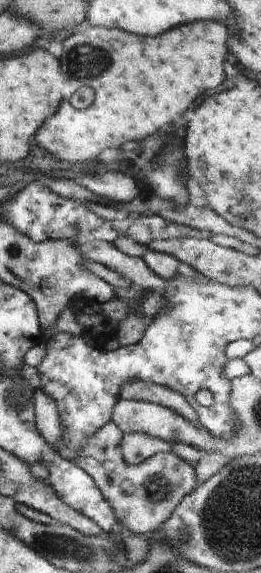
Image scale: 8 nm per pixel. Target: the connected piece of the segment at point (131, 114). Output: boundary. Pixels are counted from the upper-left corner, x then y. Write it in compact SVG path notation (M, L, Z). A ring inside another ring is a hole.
M198 20L184 24L184 26L176 26L168 33L160 34L160 36L144 37L136 35L121 29L108 29L105 27L88 26L86 30L74 32L70 34L62 42L64 50L60 56L62 71L66 70L66 78L70 80L72 90L68 92L66 100L61 102L62 110L57 110L58 114L54 114L54 118L50 118L50 122L46 122L46 126L42 126L42 130L38 130L38 146L45 149L55 160L60 162L70 162L78 164L79 162L98 161L98 156L101 152L108 148L121 149L121 146L126 146L126 142L146 142L146 138L154 138L154 134L158 134L158 130L166 130L166 126L170 126L170 122L178 122L178 118L182 118L182 114L186 114L186 110L190 110L190 106L198 106L198 98L202 98L202 94L206 94L208 90L218 90L222 86L222 82L226 82L226 62L230 62L230 34L234 34L234 30L230 30L230 26L224 26L220 22L209 20ZM80 86L90 86L96 92L96 100L92 102L90 108L86 110L76 110L69 102L69 96L74 90L78 90Z

